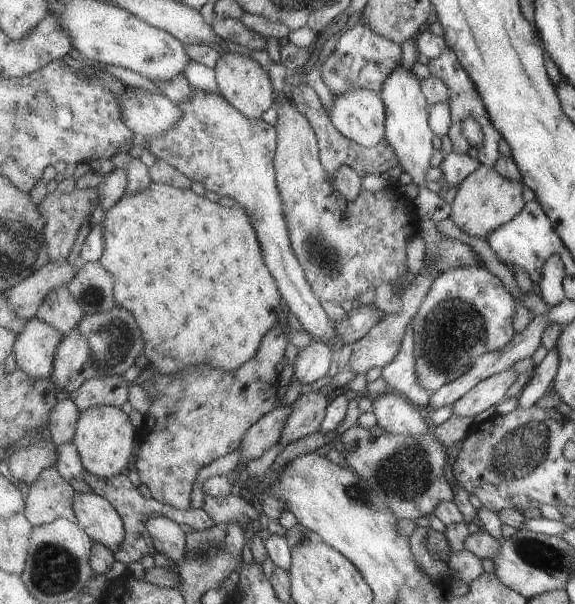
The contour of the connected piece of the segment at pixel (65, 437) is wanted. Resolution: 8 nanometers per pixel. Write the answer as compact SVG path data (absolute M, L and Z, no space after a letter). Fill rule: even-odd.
M71 397L52 410L49 431L57 447L74 441L81 411Z

